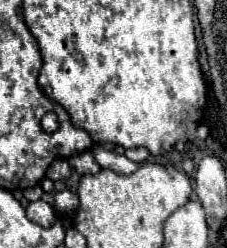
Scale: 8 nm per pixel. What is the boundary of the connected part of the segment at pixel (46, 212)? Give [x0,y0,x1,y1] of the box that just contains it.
[26,200,58,228]

